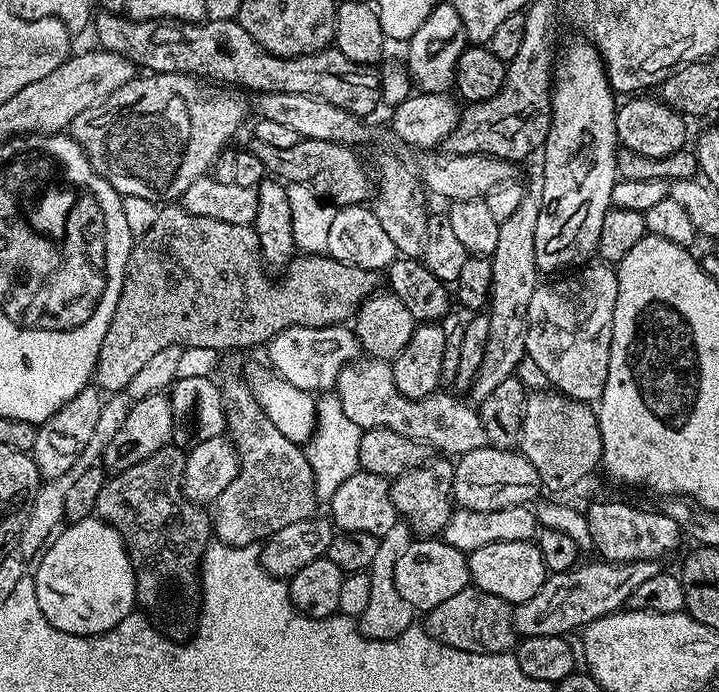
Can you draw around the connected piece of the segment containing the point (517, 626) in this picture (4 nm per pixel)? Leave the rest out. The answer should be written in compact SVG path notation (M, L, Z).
M639 560L638 562L622 562L621 564L610 564L607 562L595 562L588 564L585 568L573 567L570 572L553 572L544 581L542 590L534 594L534 598L526 598L526 602L515 605L512 610L512 625L517 637L525 636L562 636L567 637L568 632L583 629L585 624L594 622L598 618L608 616L611 612L621 611L627 605L630 594L638 590L642 582L654 578L654 574L662 571L662 564L659 560Z

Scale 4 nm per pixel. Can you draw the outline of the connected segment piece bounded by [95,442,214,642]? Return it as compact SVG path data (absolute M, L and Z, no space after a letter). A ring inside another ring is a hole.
M171 442L162 450L150 454L138 466L109 475L98 494L95 515L107 524L112 524L120 532L128 547L128 556L136 571L136 602L149 617L160 620L176 620L175 639L187 641L194 631L198 619L198 573L200 560L206 546L213 539L214 529L209 513L201 505L184 497L180 483L184 477L186 452L183 447Z

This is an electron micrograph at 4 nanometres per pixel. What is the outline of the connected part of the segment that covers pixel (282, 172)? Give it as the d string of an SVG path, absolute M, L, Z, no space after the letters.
M253 139L250 151L262 158L265 173L288 184L305 184L307 188L322 194L323 199L333 206L364 204L374 188L373 177L372 180L368 177L363 162L356 157L357 149L347 144L300 139L294 142L294 146L270 146Z

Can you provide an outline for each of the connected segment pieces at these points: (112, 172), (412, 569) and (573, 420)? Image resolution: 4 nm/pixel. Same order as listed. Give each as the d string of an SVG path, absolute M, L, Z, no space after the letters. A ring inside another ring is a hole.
M181 72L140 75L126 82L126 86L114 90L114 94L107 96L101 104L82 110L82 114L71 122L70 135L80 143L94 170L102 174L102 178L106 178L106 182L110 182L110 186L114 186L121 196L176 202L184 195L190 182L199 176L209 175L220 153L229 147L231 140L228 139L244 124L244 104L235 96L235 91L224 86L213 86L203 79Z
M442 538L413 539L412 543L406 546L406 550L402 550L398 566L394 566L394 586L398 586L398 594L402 594L402 598L406 598L406 602L410 602L410 606L420 614L427 614L434 606L446 602L446 598L458 594L458 590L469 587L469 584L467 555L450 546Z
M555 390L528 392L524 402L524 417L520 426L520 443L518 451L521 456L532 463L534 470L540 475L541 485L552 492L564 492L584 480L595 468L601 467L604 459L602 450L602 434L600 433L600 417L591 403L575 400Z

